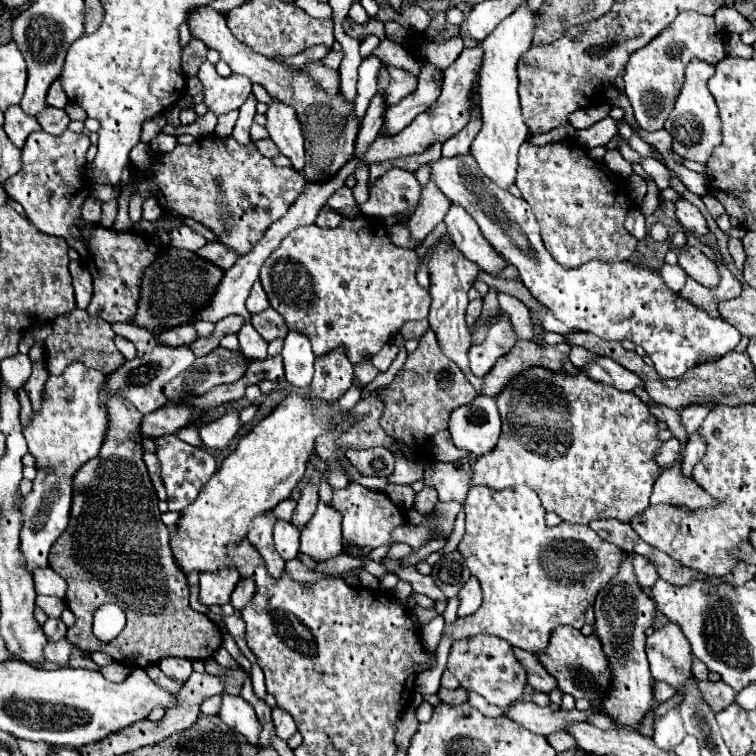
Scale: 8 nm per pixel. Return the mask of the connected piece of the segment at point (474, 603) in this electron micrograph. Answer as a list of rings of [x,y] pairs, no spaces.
[[[470,579],[458,593],[458,617],[472,615],[482,603],[482,591],[476,579]]]

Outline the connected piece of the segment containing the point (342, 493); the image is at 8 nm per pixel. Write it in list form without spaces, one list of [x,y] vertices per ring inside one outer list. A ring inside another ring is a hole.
[[[354,481],[348,483],[346,489],[334,489],[332,507],[342,513],[342,535],[344,539],[356,543],[358,547],[380,547],[390,541],[390,533],[404,523],[404,515],[400,507],[396,507],[384,493],[366,489]]]

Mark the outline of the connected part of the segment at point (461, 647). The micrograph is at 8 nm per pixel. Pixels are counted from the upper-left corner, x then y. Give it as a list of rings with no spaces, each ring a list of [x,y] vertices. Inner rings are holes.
[[[474,635],[472,639],[468,637],[454,641],[448,655],[448,671],[458,679],[458,683],[466,691],[476,691],[488,703],[498,707],[508,707],[516,703],[526,687],[526,671],[516,659],[512,645],[492,635]]]

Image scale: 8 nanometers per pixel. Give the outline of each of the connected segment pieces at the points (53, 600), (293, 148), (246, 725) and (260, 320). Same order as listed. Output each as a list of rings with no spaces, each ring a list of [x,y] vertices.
[[[37,595],[36,606],[41,608],[48,618],[60,618],[64,601],[54,596]]]
[[[274,99],[274,103],[268,107],[266,117],[270,139],[276,143],[278,151],[290,159],[292,167],[300,171],[304,167],[304,137],[296,113],[292,111],[292,107]]]
[[[222,695],[222,709],[220,709],[220,719],[234,731],[242,733],[244,739],[258,747],[260,743],[260,731],[262,725],[254,713],[254,709],[242,699],[242,697],[232,697],[232,695]]]
[[[272,307],[252,315],[252,325],[254,329],[262,335],[264,341],[274,341],[274,339],[284,339],[288,335],[288,327],[284,327],[284,319],[280,319],[280,313],[274,311]]]

